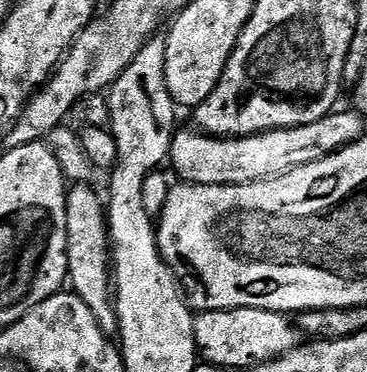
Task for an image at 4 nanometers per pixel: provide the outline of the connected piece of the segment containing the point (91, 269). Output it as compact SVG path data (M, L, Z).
M78 181L73 184L66 192L66 208L68 209L68 269L70 270L68 276L68 287L73 294L80 297L80 301L84 301L84 305L88 305L88 309L92 309L92 317L96 317L96 325L100 325L100 329L106 335L114 337L118 333L118 310L114 307L114 289L112 286L112 256L110 254L110 231L106 227L106 208L104 206L103 196L98 196L92 188L87 186L88 183Z

